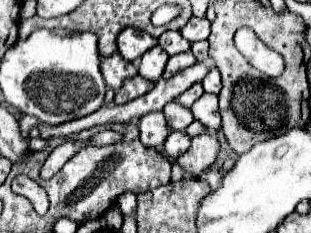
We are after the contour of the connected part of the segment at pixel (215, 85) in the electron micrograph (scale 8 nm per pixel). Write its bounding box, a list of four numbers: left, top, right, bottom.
[203,67,221,93]

